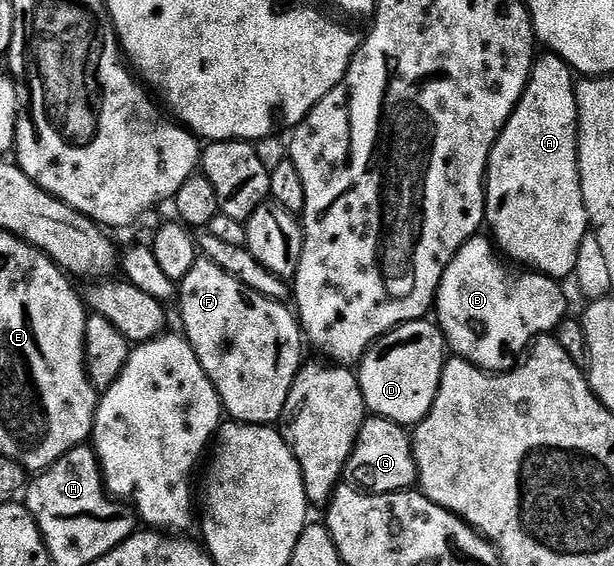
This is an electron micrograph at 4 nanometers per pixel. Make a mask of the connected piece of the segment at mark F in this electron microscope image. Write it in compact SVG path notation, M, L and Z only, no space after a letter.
M206 259L196 260L189 275L178 282L178 301L179 313L183 316L182 332L193 347L201 367L205 367L205 375L209 375L226 416L245 425L274 426L275 420L278 417L280 420L287 412L289 391L305 361L305 337L296 314L290 308L287 310L288 306L284 302L274 301L271 297L245 287L233 279L233 275L221 271L217 263Z

